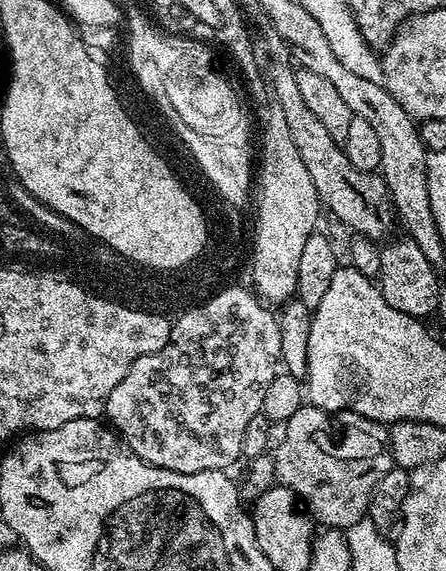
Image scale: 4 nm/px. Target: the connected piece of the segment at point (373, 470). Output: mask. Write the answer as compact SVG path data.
M303 404L287 420L285 441L273 453L274 476L277 485L286 486L300 500L315 523L323 522L323 527L344 532L366 517L372 488L376 488L376 480L380 480L380 476L394 465L394 458L390 455L387 431L379 423L349 412L339 413L335 422L330 418L333 417L319 406Z

